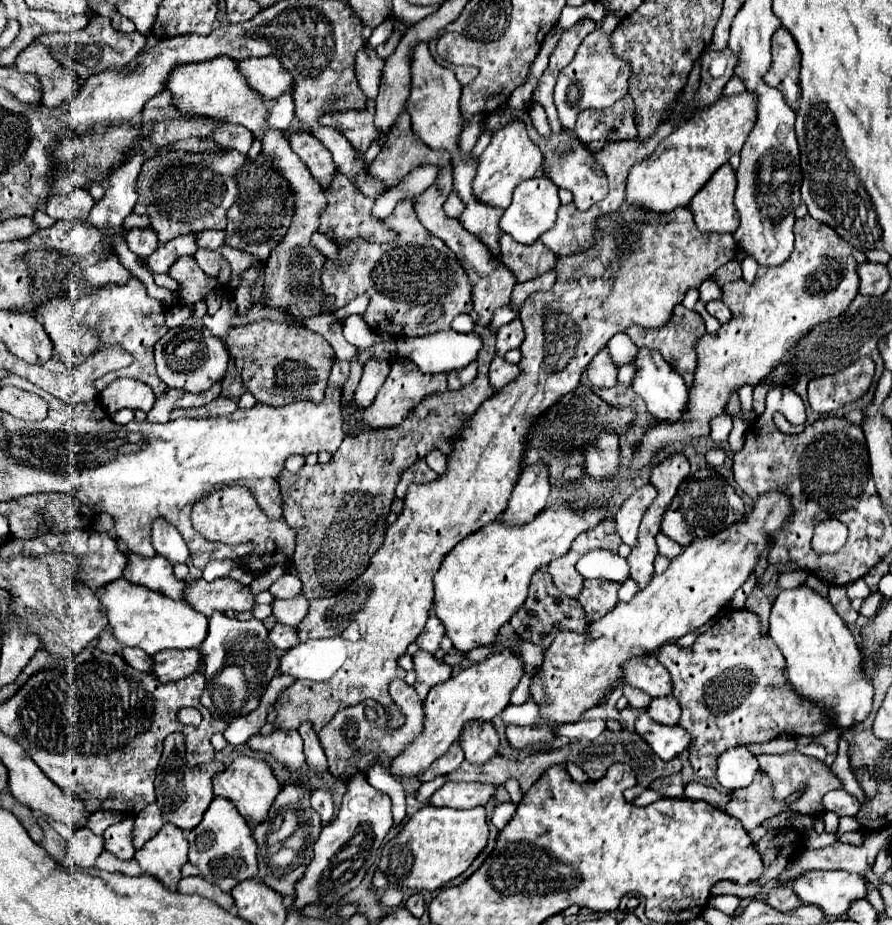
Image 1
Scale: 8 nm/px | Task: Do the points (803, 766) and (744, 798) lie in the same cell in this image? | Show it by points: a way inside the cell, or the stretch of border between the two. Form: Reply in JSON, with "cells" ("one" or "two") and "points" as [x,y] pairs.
{"cells":"two","points":[[760,770],[765,771],[770,776],[770,779],[773,783],[776,799],[787,800]]}

